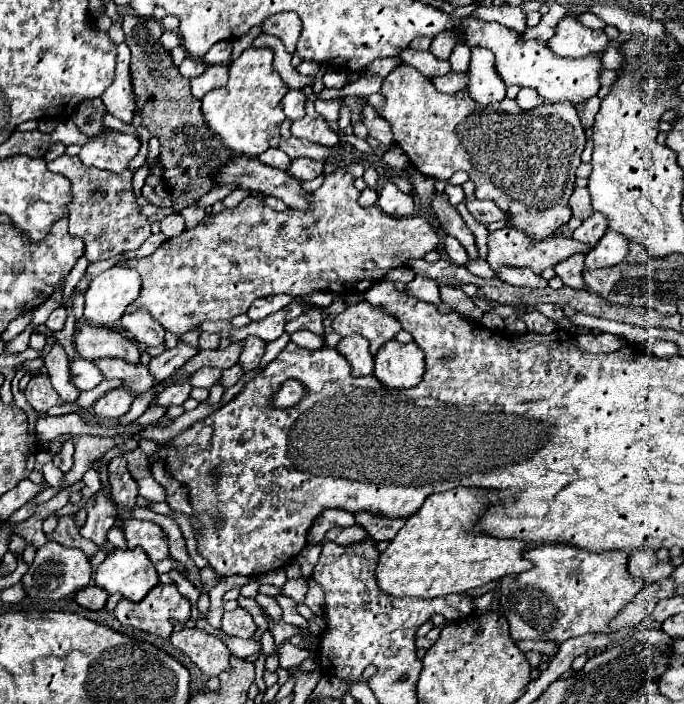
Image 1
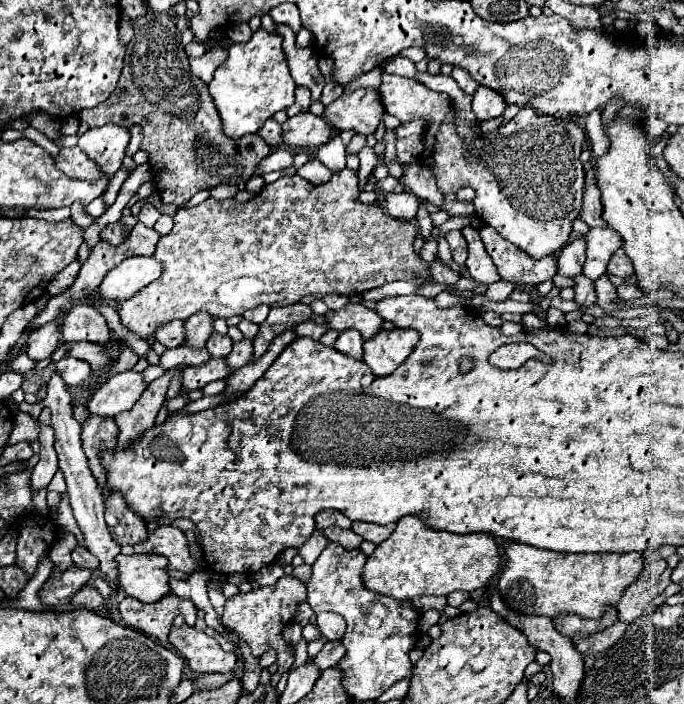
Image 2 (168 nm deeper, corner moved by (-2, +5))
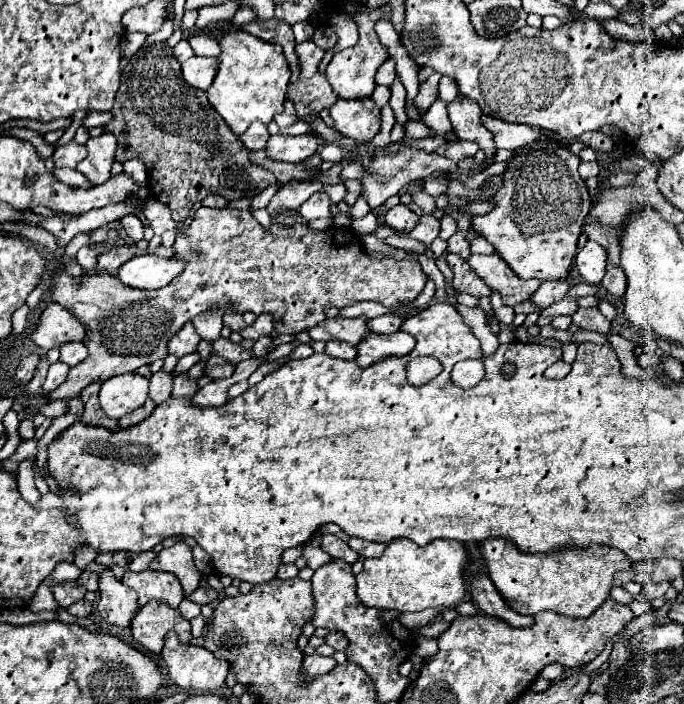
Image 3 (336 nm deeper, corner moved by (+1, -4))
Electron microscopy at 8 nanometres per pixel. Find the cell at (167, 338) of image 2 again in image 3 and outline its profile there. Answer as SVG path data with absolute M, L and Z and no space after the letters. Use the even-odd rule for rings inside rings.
M187 323L187 325L169 341L169 353L171 353L171 355L177 355L177 357L195 353L199 341L201 341L201 337L195 333L193 323Z

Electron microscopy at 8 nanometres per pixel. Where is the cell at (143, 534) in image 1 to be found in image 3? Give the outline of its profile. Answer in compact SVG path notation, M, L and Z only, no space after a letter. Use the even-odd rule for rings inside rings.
M179 541L175 543L173 547L169 549L163 549L155 561L151 563L151 569L155 571L169 571L173 573L179 583L183 585L183 591L185 595L191 595L197 587L199 587L199 581L201 581L201 573L197 571L195 563L193 563L193 555L191 555L191 547L185 543L185 541Z

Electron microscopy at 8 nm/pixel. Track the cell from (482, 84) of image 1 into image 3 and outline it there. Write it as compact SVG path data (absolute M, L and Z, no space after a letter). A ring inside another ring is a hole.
M483 117L481 123L495 135L495 145L499 149L523 149L525 145L539 141L541 137L541 131L527 125L509 125L505 121L495 121L491 117Z

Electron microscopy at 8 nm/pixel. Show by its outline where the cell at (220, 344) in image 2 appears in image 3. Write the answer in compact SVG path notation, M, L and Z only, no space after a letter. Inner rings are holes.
M219 337L219 339L213 343L213 353L225 357L225 359L231 361L231 363L239 363L239 361L245 361L245 359L251 359L251 357L253 357L251 351L243 349L239 343L233 343L233 341L225 339L225 337Z

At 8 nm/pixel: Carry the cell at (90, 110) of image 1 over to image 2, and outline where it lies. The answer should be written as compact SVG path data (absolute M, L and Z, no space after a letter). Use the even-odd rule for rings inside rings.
M148 10L138 16L132 26L134 38L126 46L124 70L116 90L106 102L82 110L78 120L90 128L104 124L140 124L144 132L140 148L150 156L152 182L160 190L162 204L180 206L200 190L210 190L218 184L246 182L258 162L270 154L270 146L260 136L256 136L256 144L254 136L252 142L248 142L246 136L246 144L238 144L222 132L208 86L196 86L198 80L190 72L180 32L168 12Z

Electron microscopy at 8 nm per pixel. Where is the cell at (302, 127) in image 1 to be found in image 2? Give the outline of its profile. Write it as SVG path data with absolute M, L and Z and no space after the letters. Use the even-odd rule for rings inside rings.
M302 112L282 124L284 142L298 148L320 148L332 138L332 126L324 116Z

